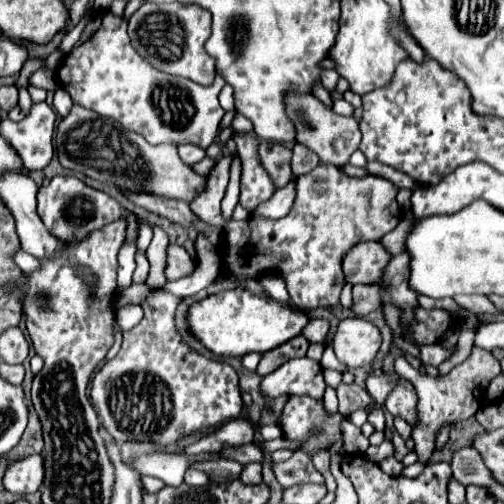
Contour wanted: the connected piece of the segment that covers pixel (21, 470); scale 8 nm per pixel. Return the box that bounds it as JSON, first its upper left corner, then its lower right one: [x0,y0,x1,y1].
[3,454,45,494]

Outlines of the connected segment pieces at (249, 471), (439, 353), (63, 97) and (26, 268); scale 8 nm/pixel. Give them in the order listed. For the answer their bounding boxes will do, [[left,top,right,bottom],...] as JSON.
[[241,464,263,484],[417,344,451,366],[53,88,73,116],[15,250,39,274]]

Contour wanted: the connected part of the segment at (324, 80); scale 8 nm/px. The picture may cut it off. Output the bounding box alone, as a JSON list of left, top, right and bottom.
[321,70,339,92]

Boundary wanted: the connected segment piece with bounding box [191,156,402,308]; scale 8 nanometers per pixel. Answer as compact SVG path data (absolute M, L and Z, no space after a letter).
M223 156L213 172L209 174L209 184L205 192L191 202L191 210L201 216L201 220L225 228L225 244L221 248L223 252L223 262L225 262L225 278L221 284L211 284L207 290L209 294L217 294L223 290L231 290L237 286L241 278L257 278L263 272L279 272L283 274L291 302L299 308L329 308L339 304L339 294L341 288L345 286L345 276L341 270L341 258L343 254L355 246L357 242L363 240L379 240L387 232L396 228L402 218L397 200L397 186L385 178L379 176L365 176L365 178L353 178L339 170L333 164L319 164L315 170L309 174L303 174L295 180L295 202L291 212L285 218L279 218L277 222L273 220L263 220L263 218L249 218L245 222L225 222L221 216L221 200L229 183L229 164L231 156Z

